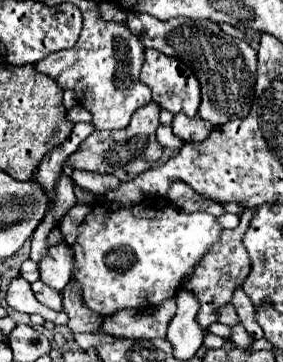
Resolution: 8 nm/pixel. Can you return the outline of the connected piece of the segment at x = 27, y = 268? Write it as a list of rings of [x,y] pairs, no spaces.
[[[30,259],[26,260],[21,266],[20,275],[29,281],[30,284],[39,280],[38,265]]]

